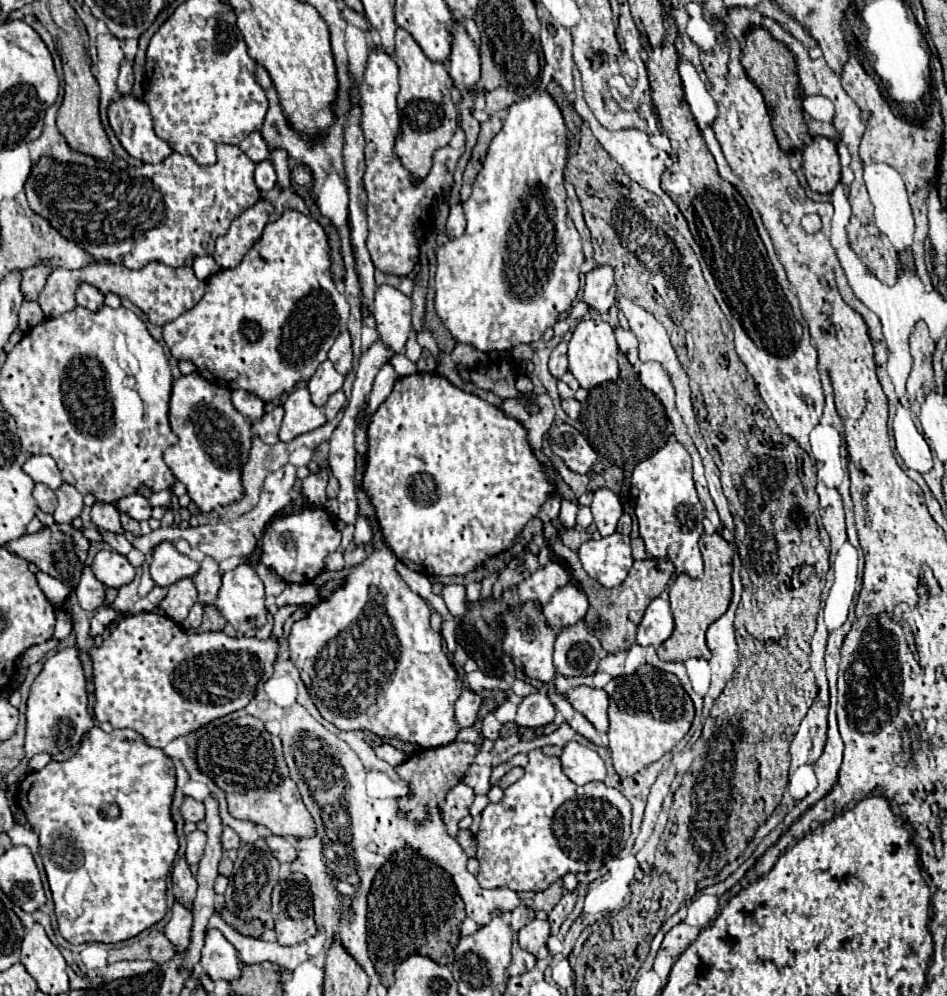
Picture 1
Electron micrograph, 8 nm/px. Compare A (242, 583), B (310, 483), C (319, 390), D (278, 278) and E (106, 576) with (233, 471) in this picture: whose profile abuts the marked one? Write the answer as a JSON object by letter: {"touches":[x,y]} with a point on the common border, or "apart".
{"A":"apart","B":"apart","C":"apart","D":{"touches":[212,382]},"E":"apart"}

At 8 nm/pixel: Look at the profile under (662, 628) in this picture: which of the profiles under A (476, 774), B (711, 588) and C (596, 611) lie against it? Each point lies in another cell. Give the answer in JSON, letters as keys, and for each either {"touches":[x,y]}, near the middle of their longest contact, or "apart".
{"A":"apart","B":{"touches":[673,621]},"C":{"touches":[642,616]}}

